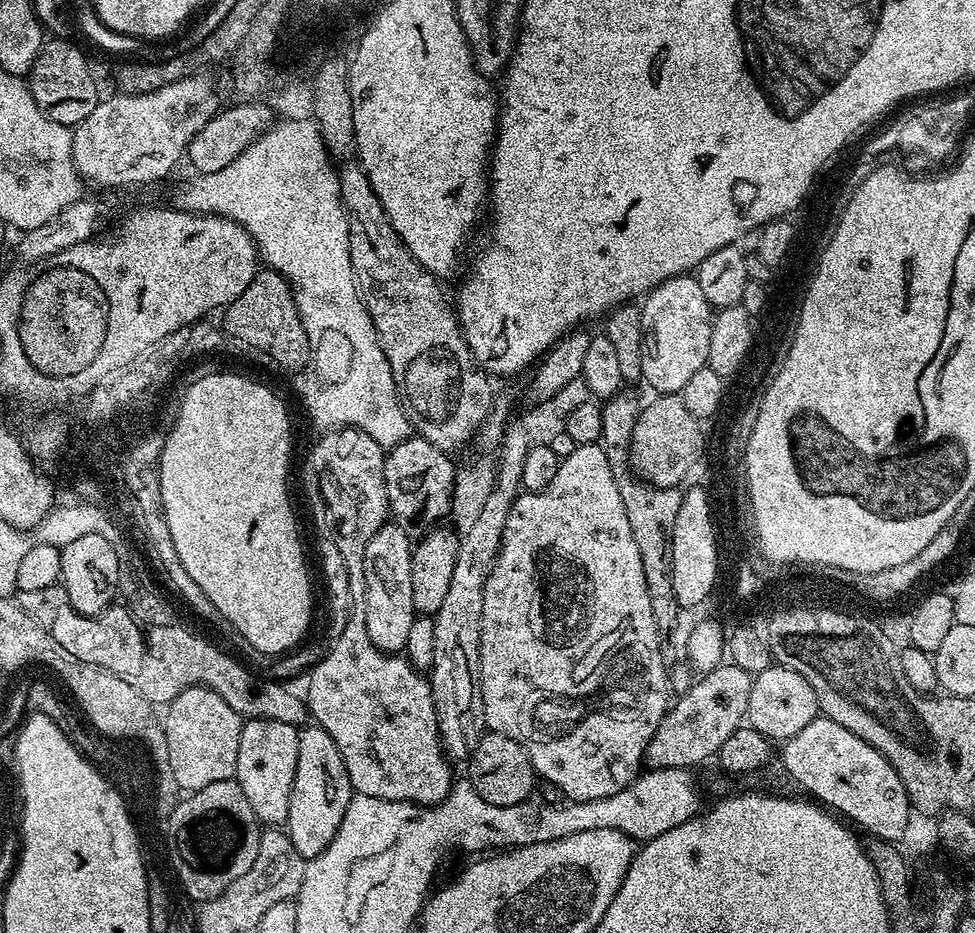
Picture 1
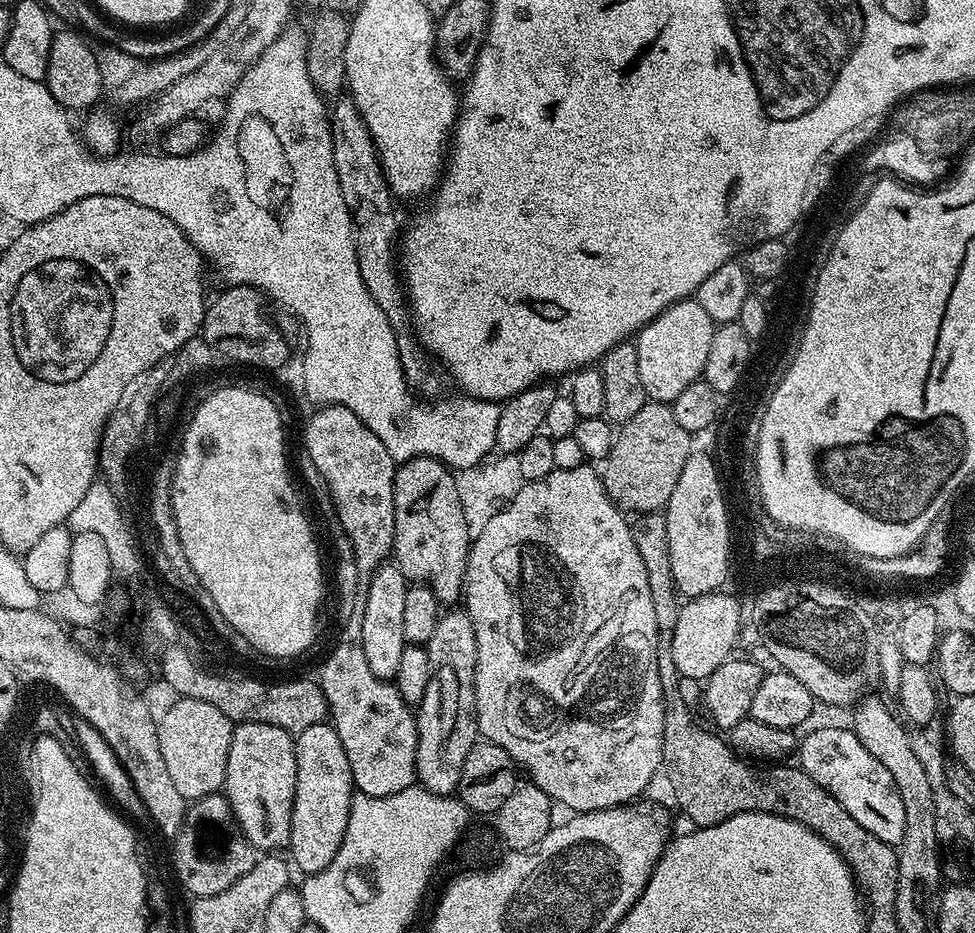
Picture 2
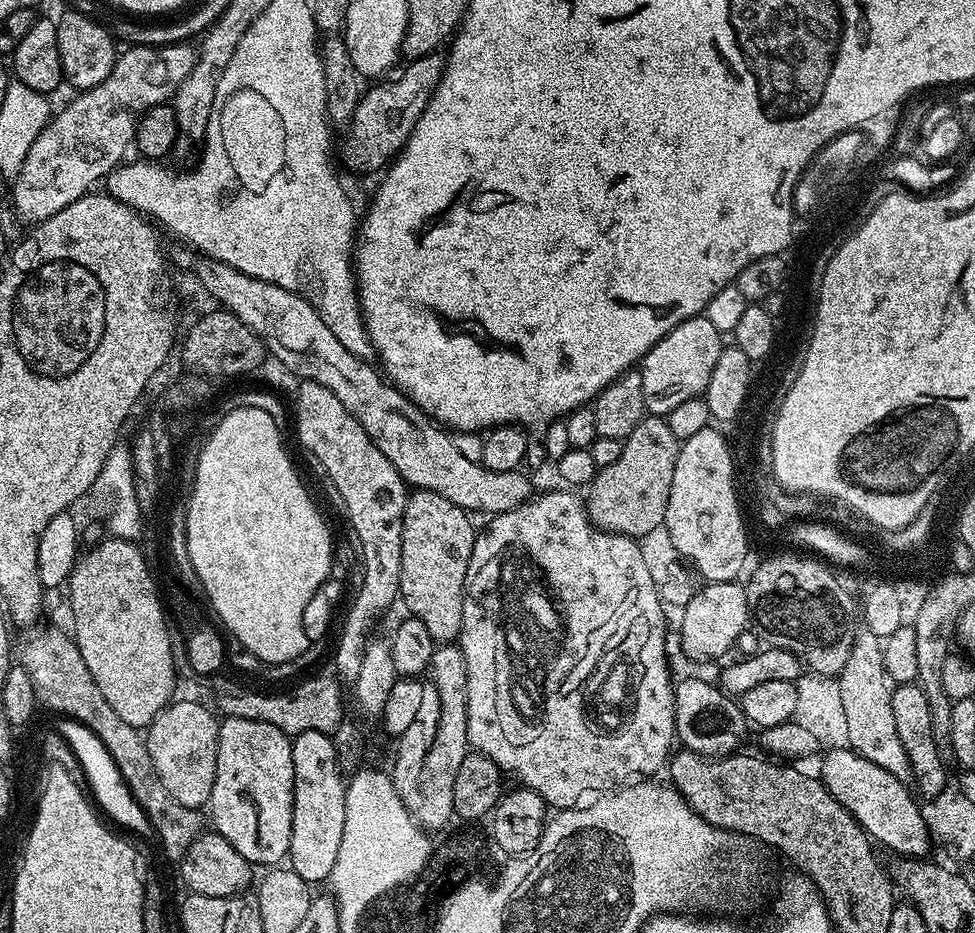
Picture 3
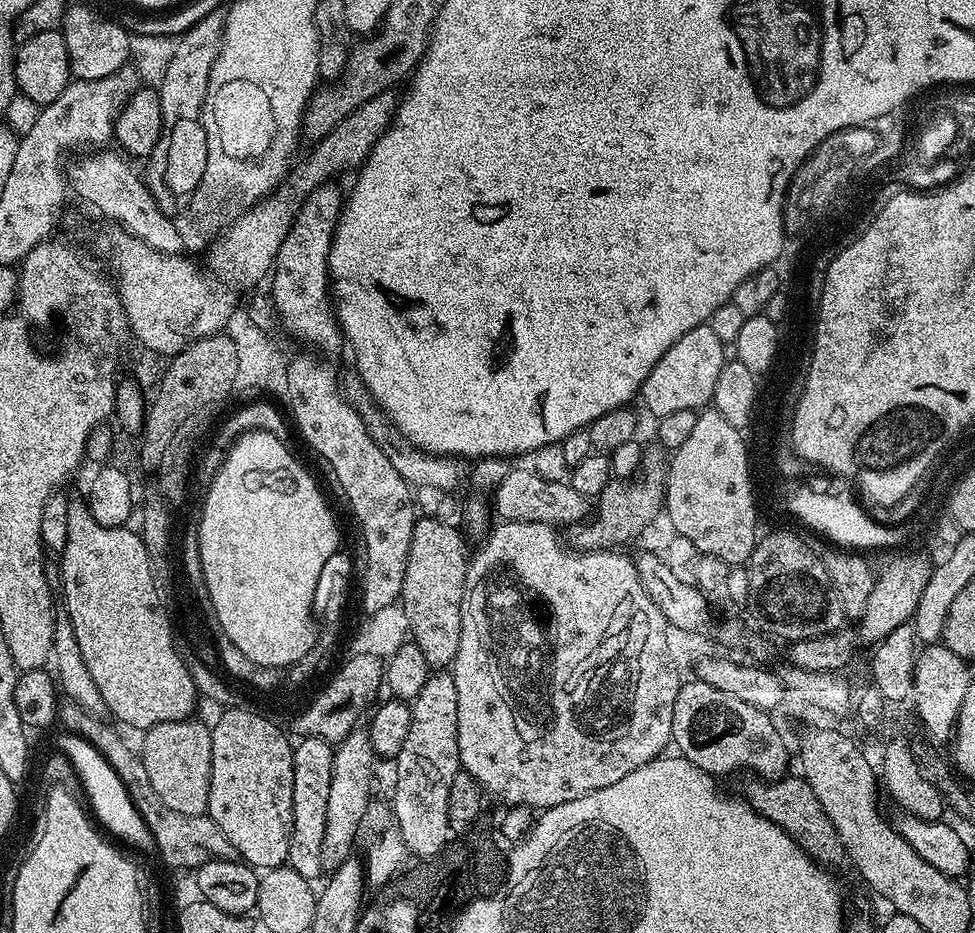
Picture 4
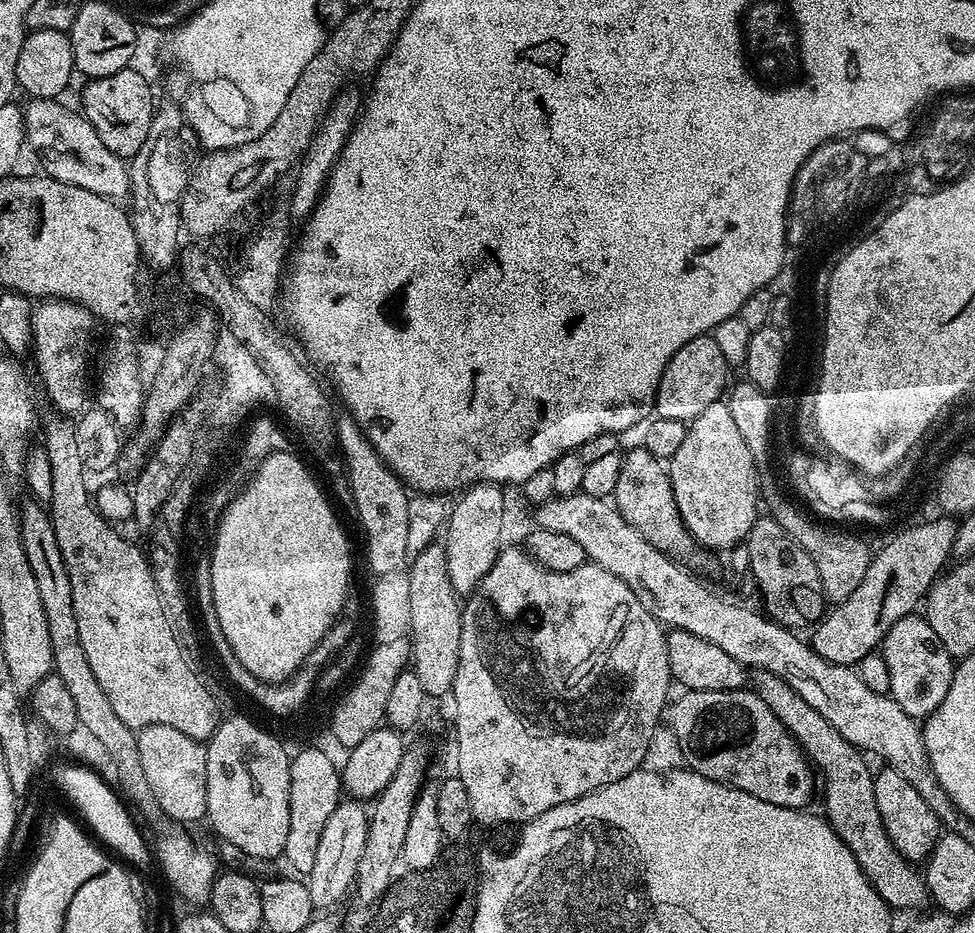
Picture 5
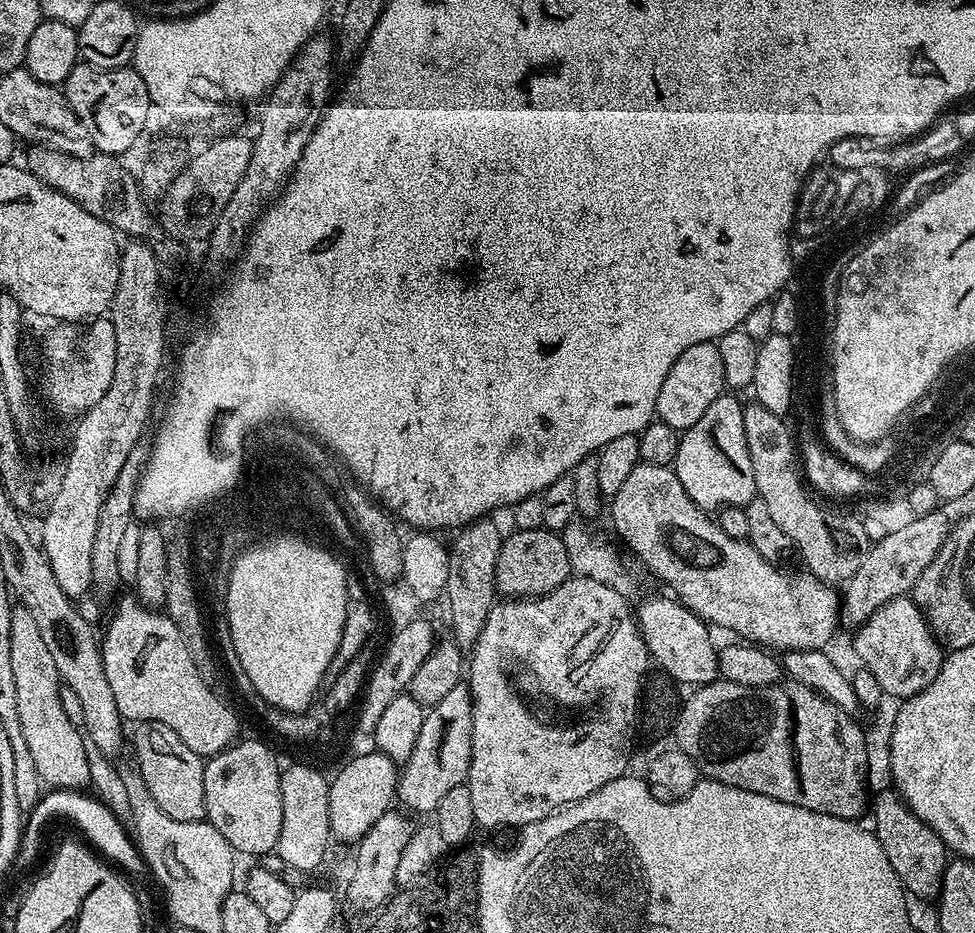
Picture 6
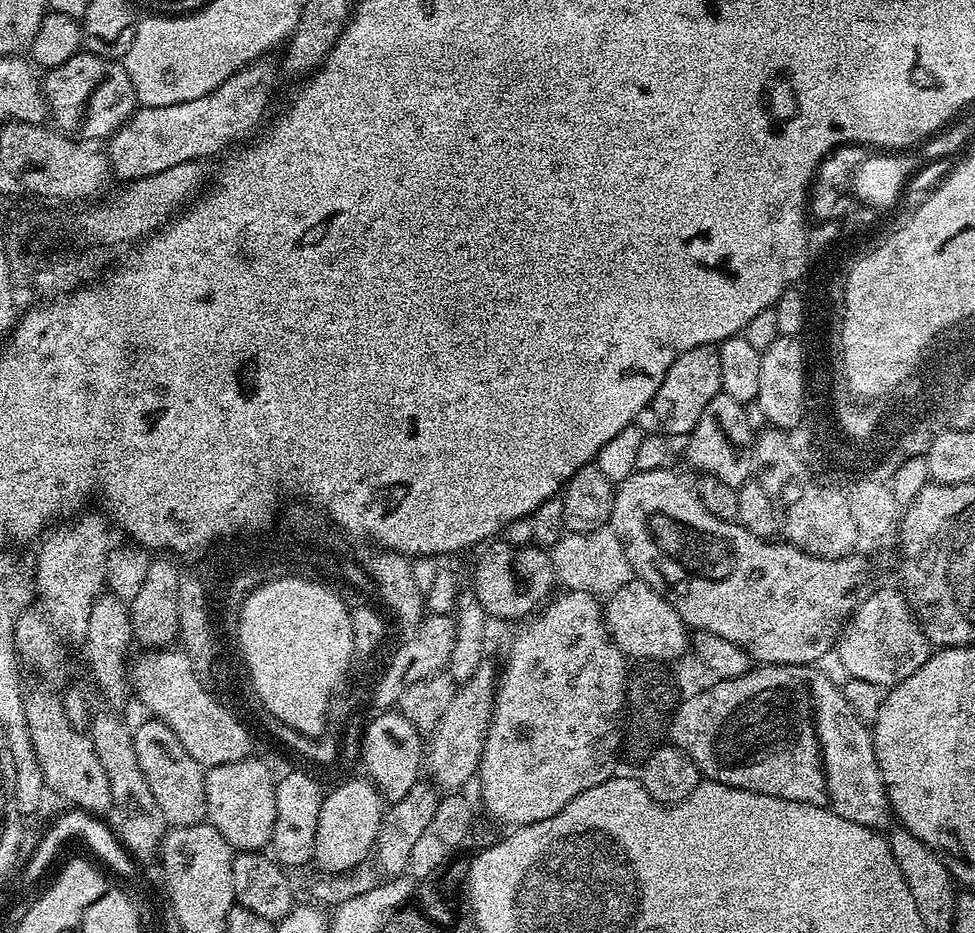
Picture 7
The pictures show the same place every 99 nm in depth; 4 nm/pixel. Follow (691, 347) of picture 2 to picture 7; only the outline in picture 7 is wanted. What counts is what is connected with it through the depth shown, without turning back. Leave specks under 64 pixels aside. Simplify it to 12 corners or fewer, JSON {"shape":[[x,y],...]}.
{"shape":[[711,344],[666,370],[650,412],[669,437],[687,437],[720,393]]}

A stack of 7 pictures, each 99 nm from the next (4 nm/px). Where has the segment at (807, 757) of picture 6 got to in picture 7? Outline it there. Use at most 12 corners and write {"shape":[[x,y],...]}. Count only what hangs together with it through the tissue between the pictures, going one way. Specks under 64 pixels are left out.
{"shape":[[816,670],[812,698],[832,811],[887,829],[871,727]]}

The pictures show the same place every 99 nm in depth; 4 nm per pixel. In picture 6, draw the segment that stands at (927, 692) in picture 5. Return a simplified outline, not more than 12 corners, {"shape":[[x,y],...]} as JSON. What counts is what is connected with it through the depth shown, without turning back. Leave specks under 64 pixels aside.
{"shape":[[908,596],[855,632],[885,697],[934,682],[942,645]]}

